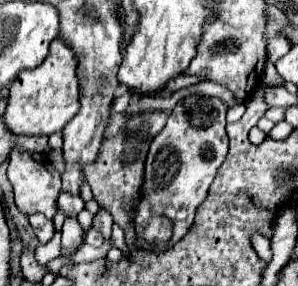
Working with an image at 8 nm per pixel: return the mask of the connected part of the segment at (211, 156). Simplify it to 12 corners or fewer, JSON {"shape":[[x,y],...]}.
{"shape":[[187,96],[153,138],[135,224],[191,228],[229,138],[219,98]]}

